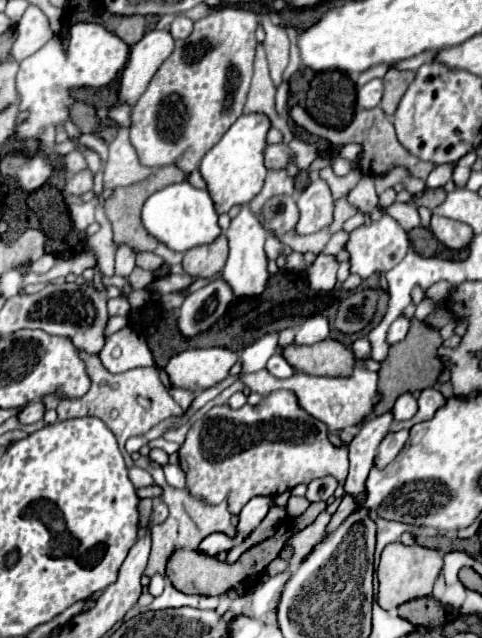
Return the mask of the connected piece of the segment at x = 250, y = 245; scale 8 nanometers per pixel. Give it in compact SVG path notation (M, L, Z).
M242 206L240 214L230 222L230 228L226 230L230 254L228 254L228 262L224 266L222 278L230 284L236 298L260 296L266 290L266 284L268 284L268 278L270 278L268 258L266 258L266 252L264 252L266 236L268 236L268 232L264 232L256 214L252 214L248 206Z

